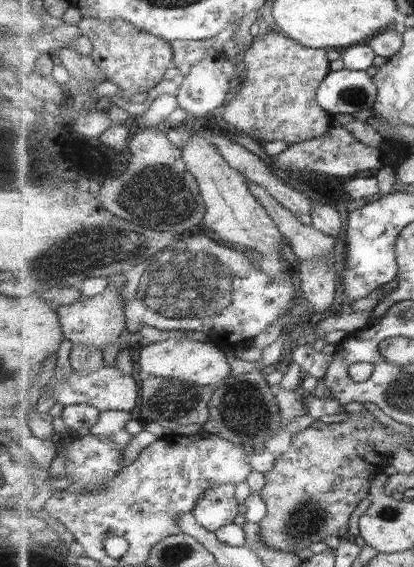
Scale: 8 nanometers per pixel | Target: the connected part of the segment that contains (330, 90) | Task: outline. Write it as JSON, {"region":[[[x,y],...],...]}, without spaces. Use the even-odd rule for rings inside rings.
{"region":[[[342,68],[329,72],[318,89],[317,101],[331,114],[371,109],[378,93],[373,76],[365,71]]]}

